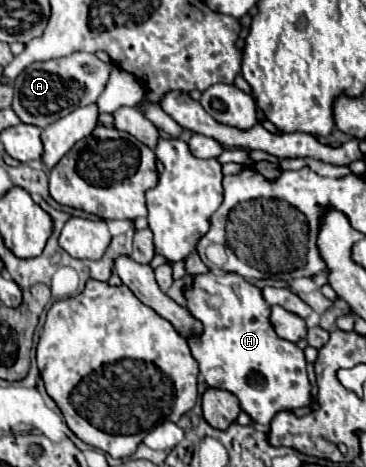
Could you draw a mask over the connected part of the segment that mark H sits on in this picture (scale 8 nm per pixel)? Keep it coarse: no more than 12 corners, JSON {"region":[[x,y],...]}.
{"region":[[242,276],[184,288],[208,386],[252,422],[310,398],[304,352]]}

